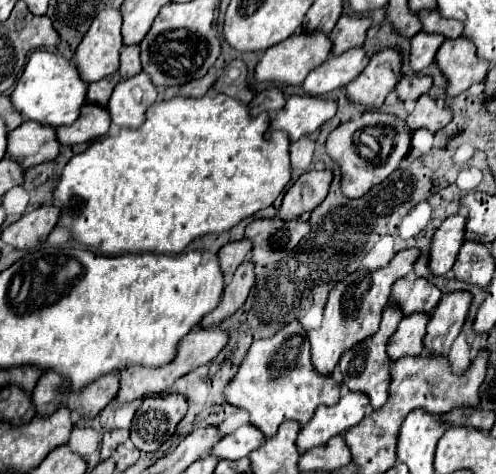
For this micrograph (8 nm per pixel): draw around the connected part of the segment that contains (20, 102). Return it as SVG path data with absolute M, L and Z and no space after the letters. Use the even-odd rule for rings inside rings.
M47 51L31 53L27 69L23 71L15 91L11 93L11 101L21 115L53 127L73 123L79 117L79 109L85 103L85 97L87 97L87 83L81 79L77 65L71 59Z

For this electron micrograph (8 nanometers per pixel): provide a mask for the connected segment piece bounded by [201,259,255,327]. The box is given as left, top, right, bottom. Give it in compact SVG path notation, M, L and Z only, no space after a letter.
M245 259L239 269L235 271L231 283L225 285L225 291L223 291L223 297L219 301L219 305L207 313L201 321L201 327L215 327L219 325L225 317L233 315L247 299L253 283L255 283L255 273L253 273L253 263L249 259Z

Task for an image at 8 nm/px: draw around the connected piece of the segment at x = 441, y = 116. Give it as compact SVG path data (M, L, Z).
M421 95L413 113L407 117L407 125L411 129L427 127L431 133L443 129L453 119L453 111L449 107L437 107L437 101L429 95Z

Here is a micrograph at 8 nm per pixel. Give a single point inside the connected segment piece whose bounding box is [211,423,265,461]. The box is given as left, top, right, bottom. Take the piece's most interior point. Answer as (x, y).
(239, 444)

